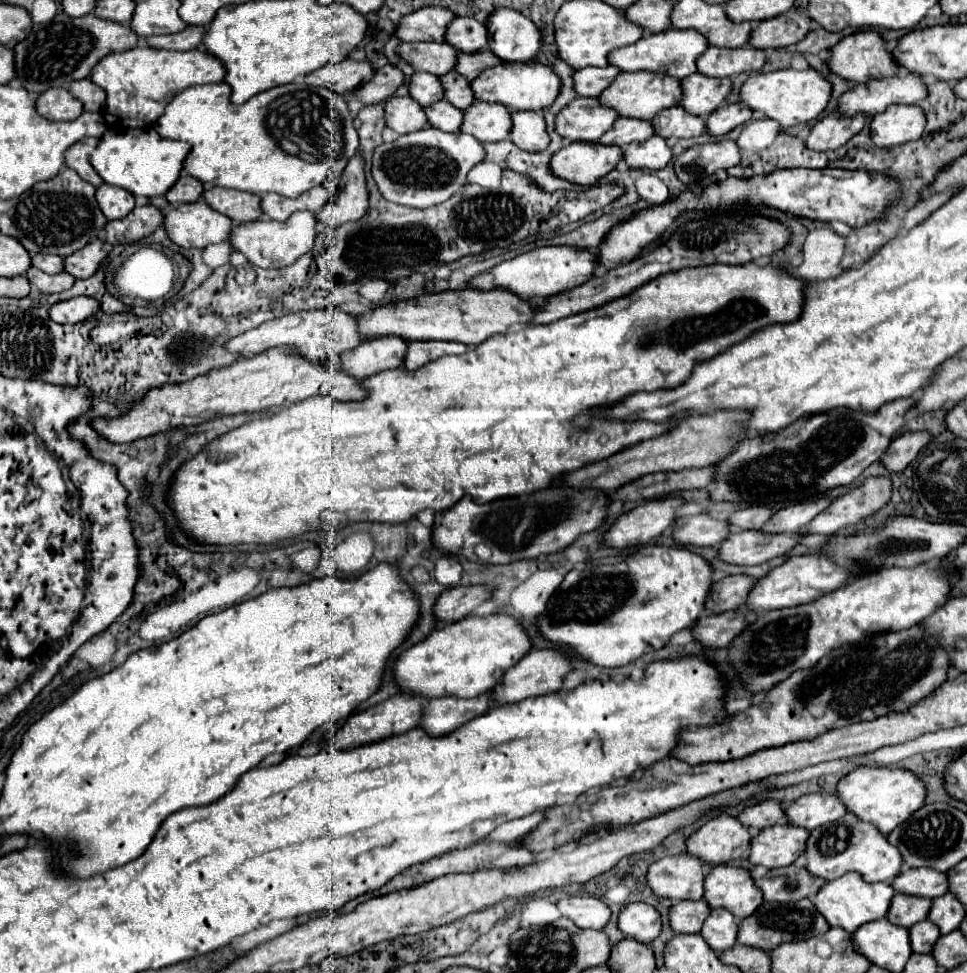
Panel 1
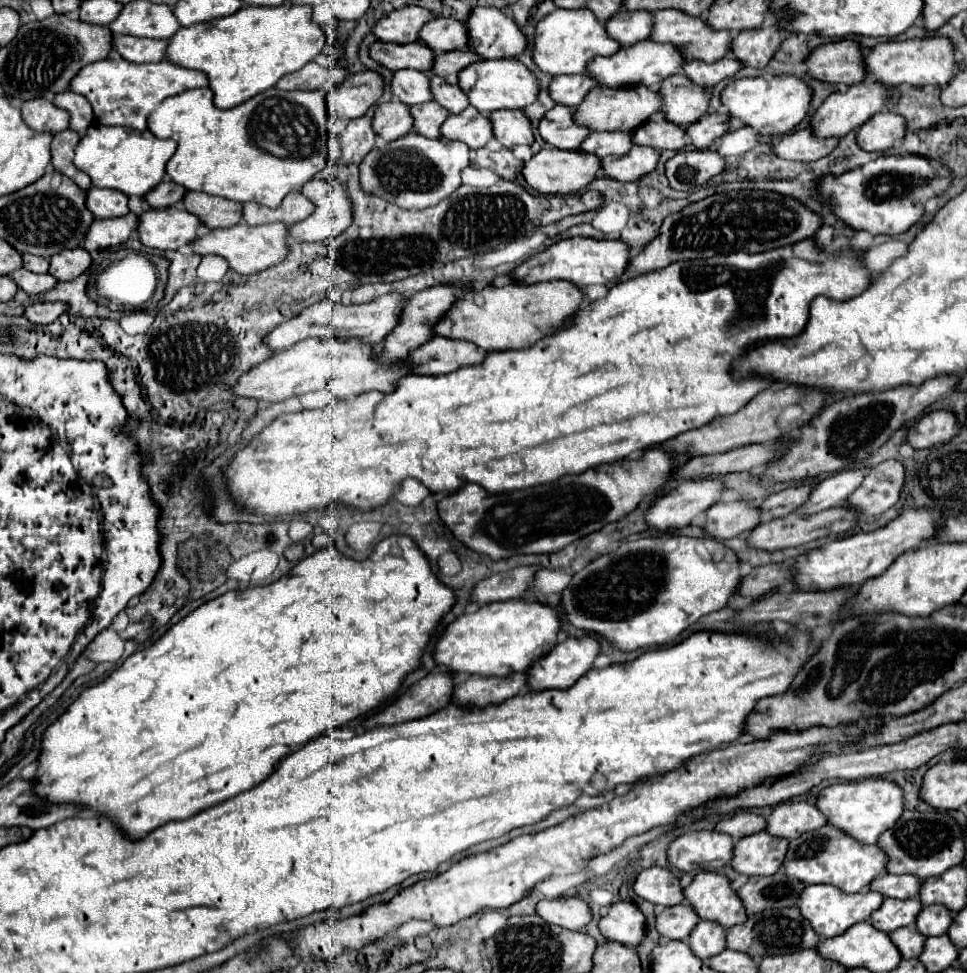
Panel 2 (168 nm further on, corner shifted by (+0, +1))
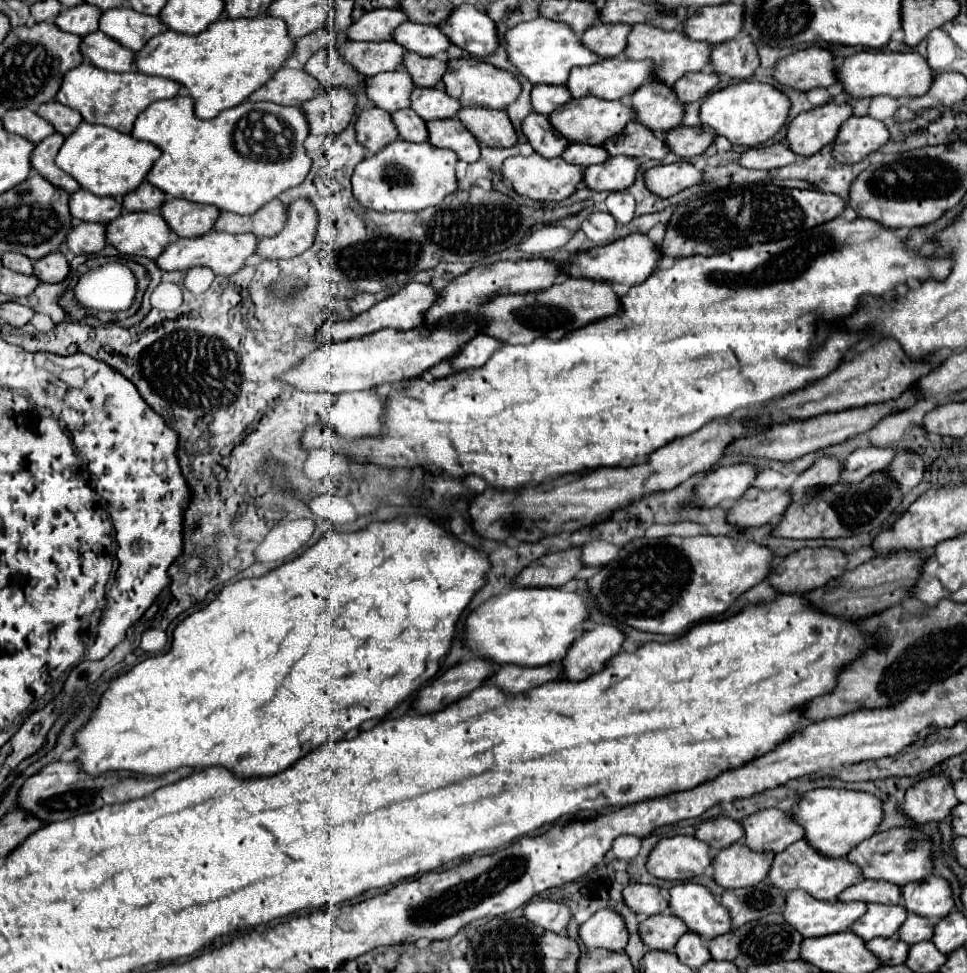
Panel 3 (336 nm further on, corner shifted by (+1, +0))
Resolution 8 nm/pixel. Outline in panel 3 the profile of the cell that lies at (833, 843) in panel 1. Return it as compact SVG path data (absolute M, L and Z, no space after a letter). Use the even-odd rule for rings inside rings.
M801 839L793 845L789 845L785 851L775 855L775 861L773 861L773 867L771 867L767 879L785 893L793 891L793 889L805 889L807 893L811 893L817 899L835 901L835 899L839 899L841 891L859 883L863 879L863 875L861 875L861 869L855 867L855 863L851 863L849 859L827 857L823 853L817 853L805 839Z

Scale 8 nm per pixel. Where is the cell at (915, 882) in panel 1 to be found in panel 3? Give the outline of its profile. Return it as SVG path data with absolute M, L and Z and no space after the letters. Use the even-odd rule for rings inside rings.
M863 879L861 883L845 889L839 899L841 901L865 901L865 903L899 905L901 903L901 887L897 887L895 883Z

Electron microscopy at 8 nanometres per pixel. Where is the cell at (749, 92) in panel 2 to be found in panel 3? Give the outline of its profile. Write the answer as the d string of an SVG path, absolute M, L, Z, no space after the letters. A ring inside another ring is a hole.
M739 81L735 85L711 93L703 101L701 123L705 127L711 127L717 135L727 137L733 145L757 147L779 133L779 129L787 121L789 109L791 101L781 89L759 81Z

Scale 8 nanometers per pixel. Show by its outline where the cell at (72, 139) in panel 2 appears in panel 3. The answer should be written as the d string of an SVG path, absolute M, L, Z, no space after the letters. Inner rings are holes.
M49 135L47 139L43 139L41 143L37 143L35 151L33 151L33 157L31 157L31 165L37 173L41 173L47 181L51 181L53 185L73 193L77 189L81 189L81 185L71 177L71 175L65 175L57 165L55 165L55 157L57 157L57 151L61 149L61 143L65 141L65 135Z

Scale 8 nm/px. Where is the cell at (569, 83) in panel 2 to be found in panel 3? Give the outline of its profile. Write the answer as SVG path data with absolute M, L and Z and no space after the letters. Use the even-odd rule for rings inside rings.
M535 85L531 91L531 103L537 113L551 115L557 107L565 105L571 99L571 91L567 85L561 87L545 87L545 85Z

